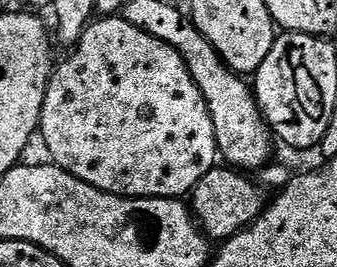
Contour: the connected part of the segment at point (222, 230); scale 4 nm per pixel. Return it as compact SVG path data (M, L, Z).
M216 166L211 168L209 174L205 174L205 178L201 178L197 182L195 189L190 192L189 207L203 235L212 241L222 242L231 236L237 235L243 229L248 228L252 222L258 220L266 210L269 203L269 195L267 196L266 190L257 181L250 180L247 176L250 175L230 166Z

